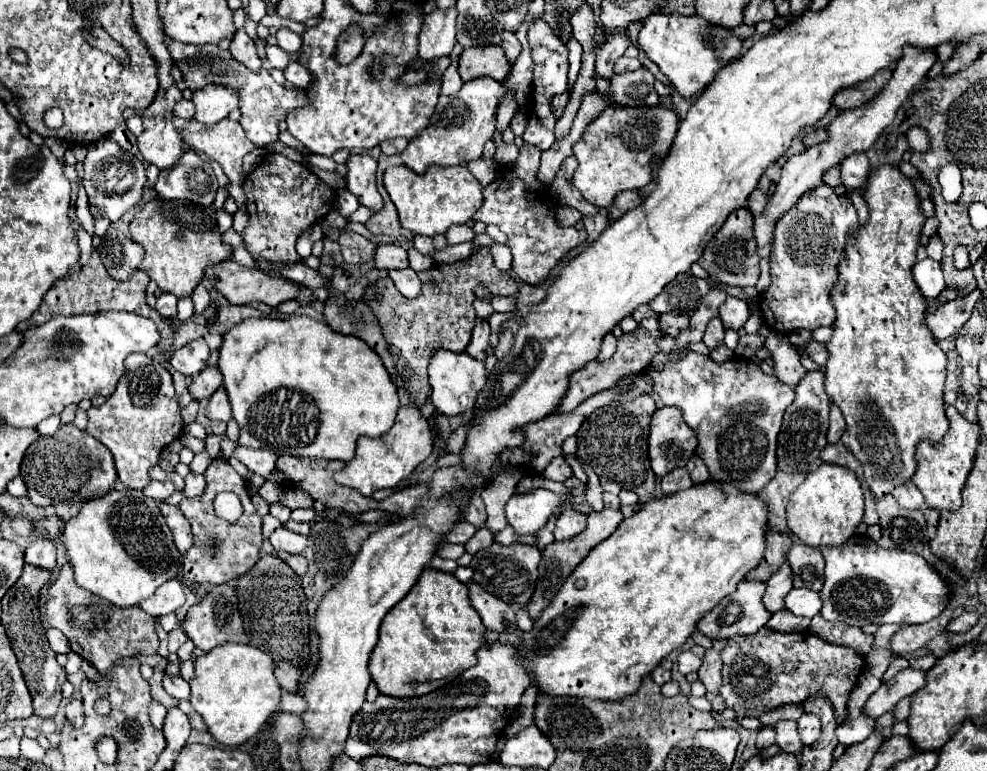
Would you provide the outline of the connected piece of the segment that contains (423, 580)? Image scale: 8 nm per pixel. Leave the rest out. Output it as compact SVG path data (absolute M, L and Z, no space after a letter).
M424 569L410 593L386 613L380 641L370 655L370 675L380 693L416 697L440 689L476 663L476 649L484 645L484 625L468 601L468 587L452 573Z

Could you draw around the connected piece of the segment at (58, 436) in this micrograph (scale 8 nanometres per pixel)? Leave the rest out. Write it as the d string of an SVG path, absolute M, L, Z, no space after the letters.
M72 423L60 425L52 437L38 437L38 441L28 447L20 465L20 473L26 483L30 501L40 507L84 503L110 491L116 481L116 469L110 451L98 443L98 439L86 431L80 431Z

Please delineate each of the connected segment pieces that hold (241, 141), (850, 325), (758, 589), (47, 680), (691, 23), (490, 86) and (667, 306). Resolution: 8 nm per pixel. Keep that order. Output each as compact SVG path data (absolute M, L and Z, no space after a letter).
M196 119L186 121L182 129L182 141L192 149L208 155L212 161L218 161L228 175L230 183L242 183L242 159L248 151L254 149L254 143L244 135L240 123L224 119L218 125L202 125Z
M882 165L878 169L872 169L870 173L870 185L866 185L864 191L864 199L868 203L870 209L870 221L868 225L860 227L854 235L854 241L848 243L846 249L846 257L844 261L838 265L838 283L834 285L832 293L832 305L836 307L836 321L834 321L834 335L832 339L826 343L828 345L828 363L826 363L826 393L830 397L830 401L834 405L840 407L844 419L846 419L846 431L842 435L842 443L846 445L846 449L862 463L864 467L864 475L866 475L866 483L872 489L872 493L876 495L876 499L882 499L886 495L890 495L898 485L904 485L912 479L918 463L916 463L916 447L920 441L930 441L934 447L938 447L942 443L942 437L948 431L948 419L944 415L944 399L942 399L942 389L944 389L944 367L946 367L946 355L942 353L942 349L938 347L938 343L934 343L934 339L930 337L930 331L924 325L924 311L926 311L926 299L922 297L920 289L912 283L912 265L916 263L916 249L918 249L918 237L920 237L920 229L924 225L924 217L920 215L918 209L918 197L916 191L912 187L912 181L908 177L904 177L900 173L898 167L894 165Z
M740 581L738 589L730 593L730 597L724 597L718 607L714 607L702 621L698 623L698 631L710 637L712 641L716 639L730 639L732 635L752 635L758 633L760 627L764 627L770 619L770 613L762 607L762 593L764 593L764 583L760 581Z
M26 565L26 569L22 571L22 577L18 579L18 585L14 585L14 589L10 589L10 593L2 597L2 625L16 653L28 691L32 695L34 715L38 715L40 719L56 717L58 707L62 703L62 685L66 681L66 671L58 665L56 653L50 649L46 641L46 629L40 621L40 611L36 605L40 599L40 589L48 581L50 581L50 573L46 573L44 569L34 569L32 565Z
M652 13L644 19L638 31L638 49L642 49L646 57L660 67L660 71L670 79L670 83L682 97L692 97L696 93L702 93L716 77L716 73L724 67L724 51L726 63L740 55L742 41L736 39L732 31L714 29L694 15L686 17L680 13Z
M478 77L478 79L472 79L468 83L462 85L462 89L456 93L456 95L440 95L438 99L438 105L434 109L434 115L430 119L430 125L418 135L418 139L412 139L408 143L408 147L404 149L404 153L400 155L402 157L402 163L406 167L410 167L412 171L416 173L424 173L428 169L430 163L438 163L438 165L468 165L470 161L478 159L482 155L482 147L486 141L492 139L494 135L494 121L496 121L496 111L498 111L498 105L500 101L504 99L504 85L494 81L492 77Z
M680 273L670 281L658 297L654 297L648 307L656 313L678 313L690 315L700 305L702 297L708 293L710 285L704 279L698 279L688 273Z

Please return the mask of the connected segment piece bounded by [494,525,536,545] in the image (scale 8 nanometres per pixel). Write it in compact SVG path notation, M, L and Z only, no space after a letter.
M506 525L500 533L494 535L494 541L500 543L500 545L512 545L512 543L528 543L528 545L534 545L536 543L536 535L534 537L522 537L522 535L516 535L510 525Z

